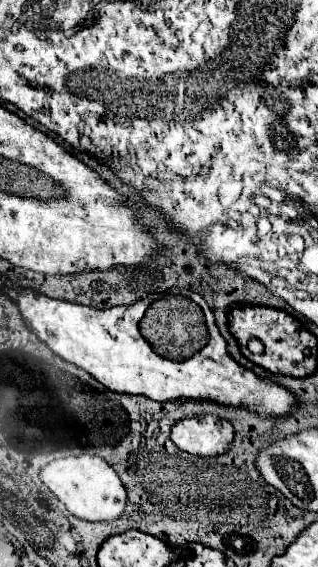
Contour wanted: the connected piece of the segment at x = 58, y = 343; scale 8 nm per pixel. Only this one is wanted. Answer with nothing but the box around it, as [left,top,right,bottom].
[17,290,299,418]

